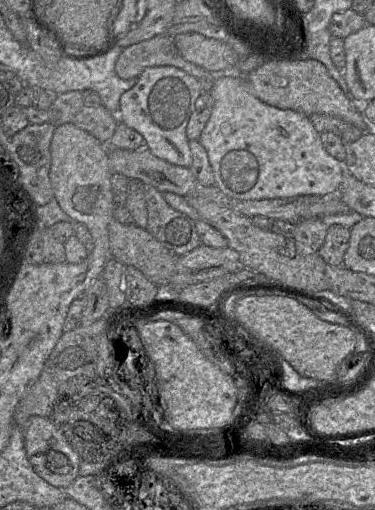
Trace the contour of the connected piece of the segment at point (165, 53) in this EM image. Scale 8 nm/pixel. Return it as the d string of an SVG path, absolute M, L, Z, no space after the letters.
M167 34L140 41L123 48L115 64L115 72L122 79L138 78L147 67L174 66L196 78L202 92L209 92L216 75L187 62L179 54L173 38Z

